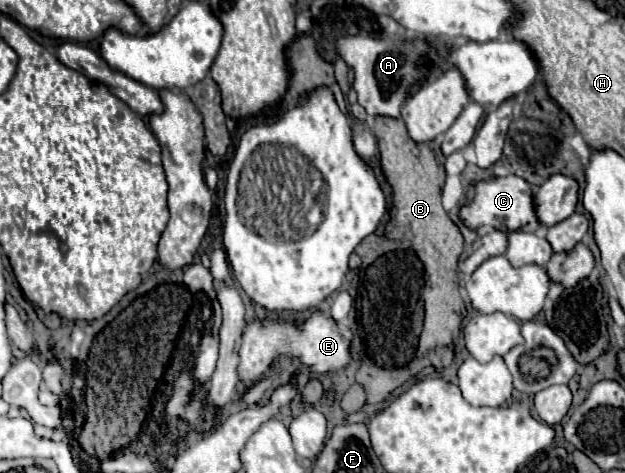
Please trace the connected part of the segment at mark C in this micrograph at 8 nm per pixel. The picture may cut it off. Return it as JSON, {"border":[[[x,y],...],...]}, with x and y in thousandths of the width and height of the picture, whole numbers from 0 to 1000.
{"border":[[[805,372],[805,376],[782,376],[782,381],[763,381],[757,385],[757,423],[744,427],[734,440],[734,461],[738,469],[754,482],[766,486],[773,478],[789,478],[795,486],[805,486],[805,474],[811,486],[824,490],[856,490],[862,482],[859,457],[856,457],[856,436],[853,436],[853,414],[850,414],[850,393],[830,376],[830,372]]]}

